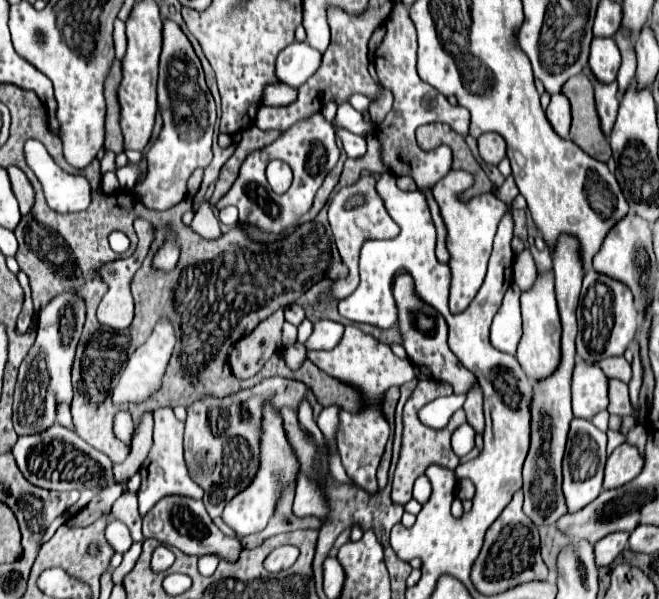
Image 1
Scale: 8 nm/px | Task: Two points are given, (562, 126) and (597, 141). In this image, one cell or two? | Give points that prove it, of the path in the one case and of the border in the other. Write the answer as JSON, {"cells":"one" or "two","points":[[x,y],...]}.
{"cells":"two","points":[[562,91],[563,95],[566,95],[567,99],[570,101],[572,111],[572,123],[569,137]]}

